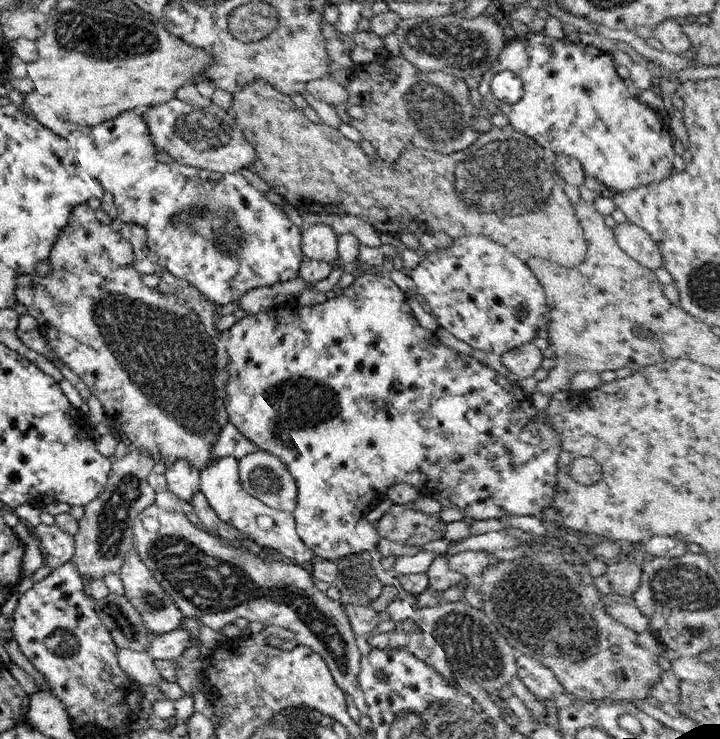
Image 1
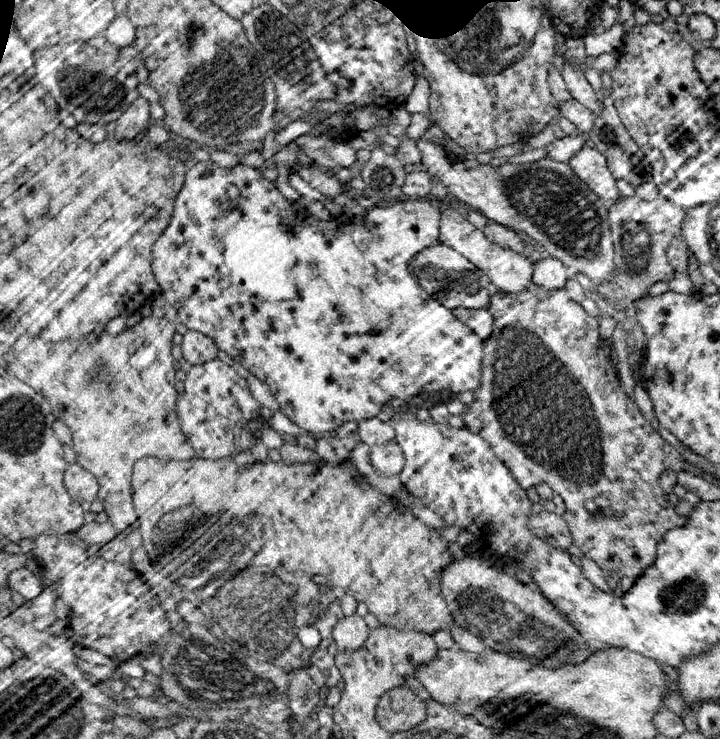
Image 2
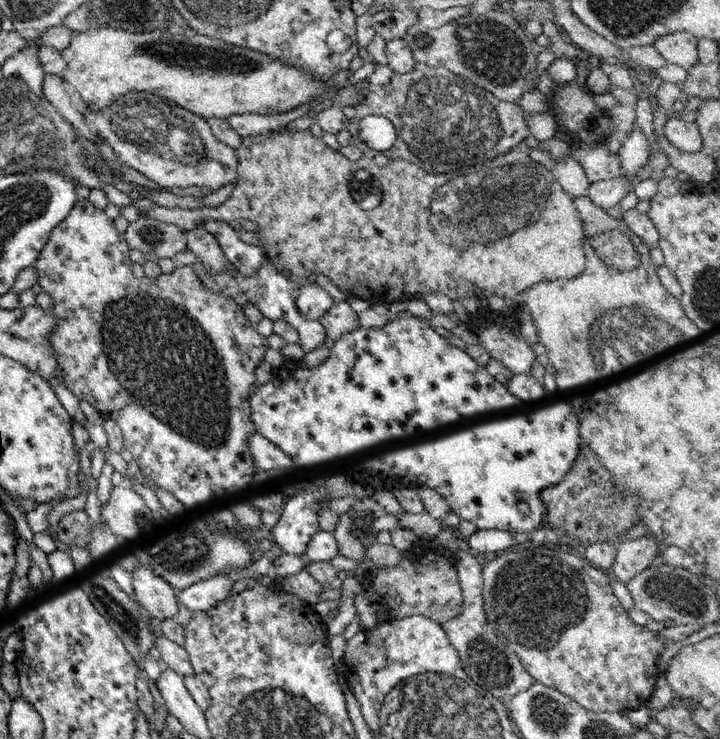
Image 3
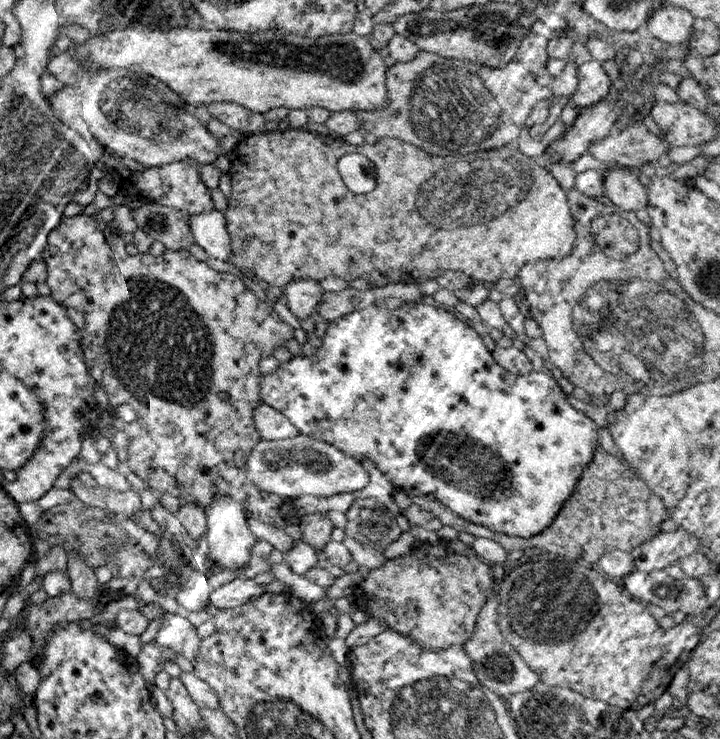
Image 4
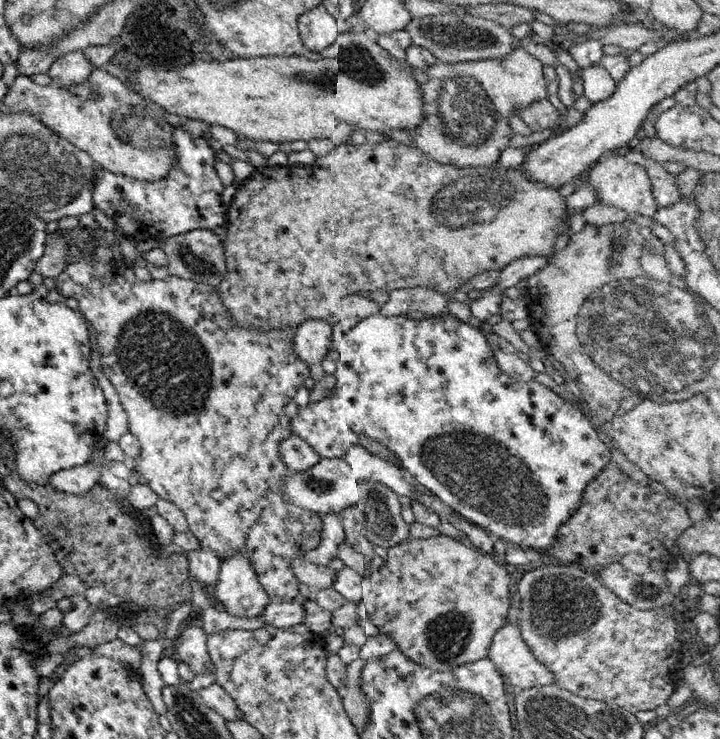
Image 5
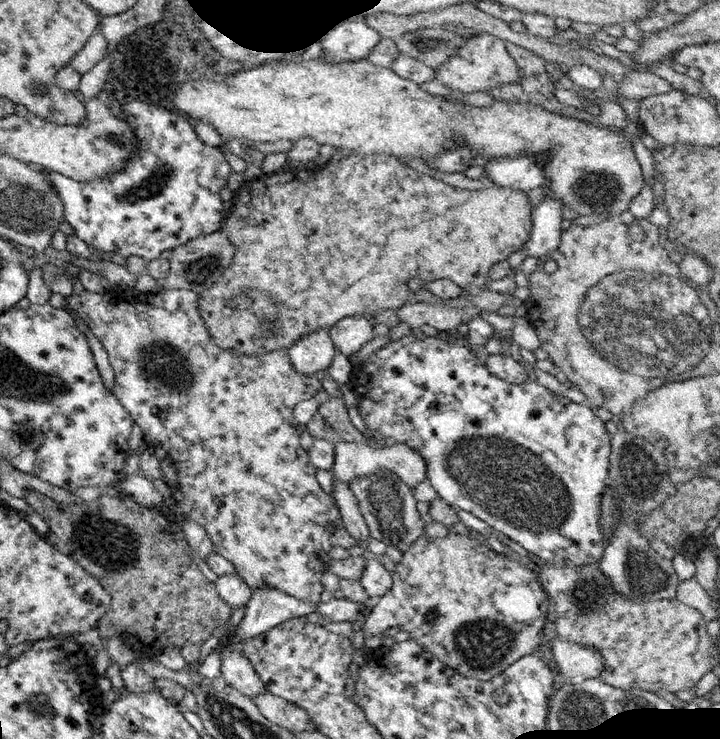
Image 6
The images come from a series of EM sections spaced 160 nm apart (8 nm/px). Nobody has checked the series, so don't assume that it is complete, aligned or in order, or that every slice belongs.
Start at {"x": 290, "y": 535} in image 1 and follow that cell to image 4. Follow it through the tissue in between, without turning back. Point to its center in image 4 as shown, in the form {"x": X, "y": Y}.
{"x": 229, "y": 541}

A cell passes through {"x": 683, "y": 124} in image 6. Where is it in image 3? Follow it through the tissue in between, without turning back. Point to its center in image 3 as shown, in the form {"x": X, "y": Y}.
{"x": 682, "y": 134}

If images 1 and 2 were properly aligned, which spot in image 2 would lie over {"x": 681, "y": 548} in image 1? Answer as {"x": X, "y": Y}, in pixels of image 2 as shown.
{"x": 88, "y": 130}

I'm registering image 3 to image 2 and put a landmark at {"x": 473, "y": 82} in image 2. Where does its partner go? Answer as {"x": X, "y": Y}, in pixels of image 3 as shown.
{"x": 284, "y": 674}

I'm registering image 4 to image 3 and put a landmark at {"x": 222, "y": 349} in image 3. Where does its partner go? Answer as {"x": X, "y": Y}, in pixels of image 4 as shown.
{"x": 212, "y": 322}

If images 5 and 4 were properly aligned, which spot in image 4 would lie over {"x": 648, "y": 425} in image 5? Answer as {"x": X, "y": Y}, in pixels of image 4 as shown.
{"x": 645, "y": 425}

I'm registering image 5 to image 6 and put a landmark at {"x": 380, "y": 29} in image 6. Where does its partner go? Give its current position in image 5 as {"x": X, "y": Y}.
{"x": 413, "y": 22}

